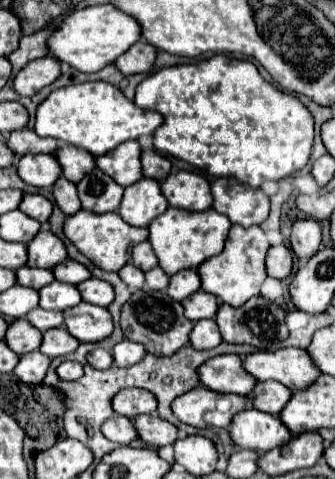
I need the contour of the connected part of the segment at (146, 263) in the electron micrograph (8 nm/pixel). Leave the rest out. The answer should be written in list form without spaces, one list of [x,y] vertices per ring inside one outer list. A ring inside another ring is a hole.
[[[142,241],[132,249],[132,263],[142,271],[148,271],[158,265],[158,257],[154,255],[154,249],[148,241]]]

